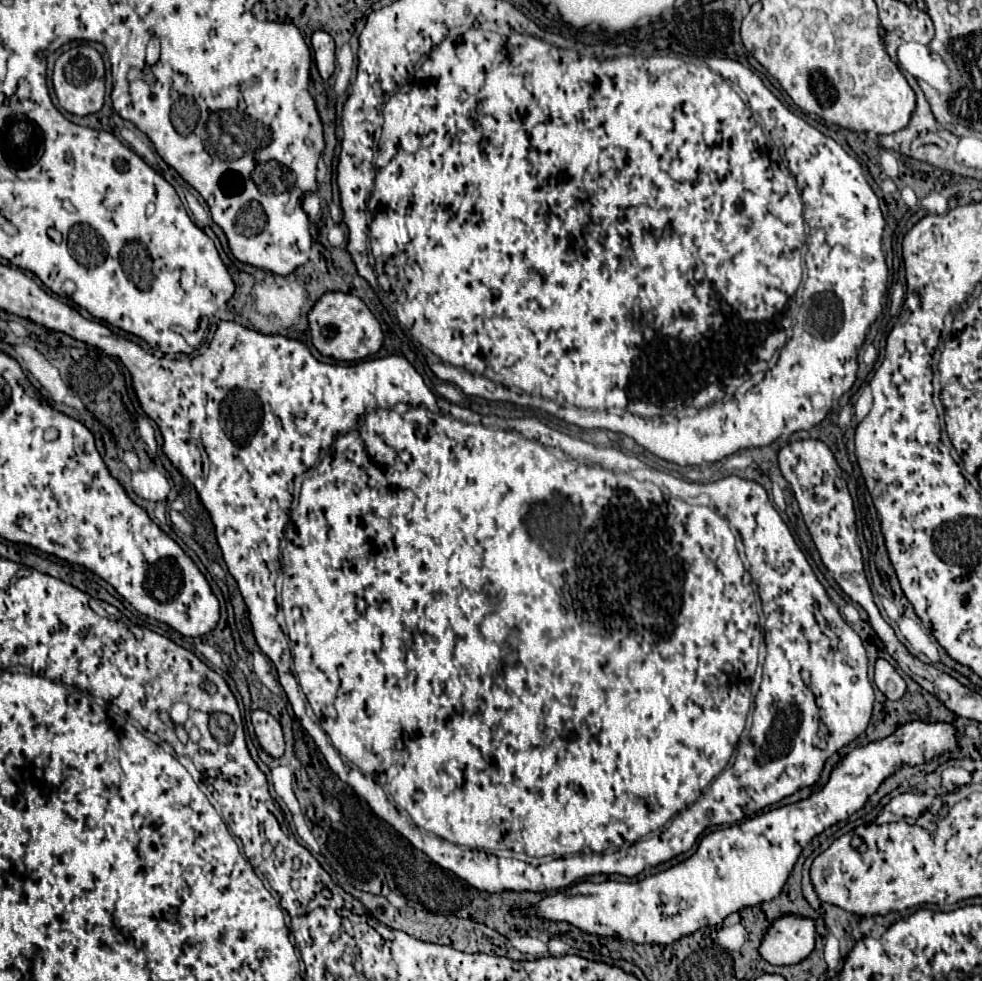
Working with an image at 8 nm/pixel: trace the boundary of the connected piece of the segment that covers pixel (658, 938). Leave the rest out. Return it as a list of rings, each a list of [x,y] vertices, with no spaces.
[[[921,719],[907,721],[889,737],[851,749],[833,767],[827,785],[809,799],[755,815],[751,821],[705,835],[695,855],[667,871],[633,883],[605,881],[595,885],[581,881],[565,891],[543,897],[535,903],[531,913],[539,913],[539,917],[547,921],[567,921],[581,931],[599,937],[617,937],[649,945],[675,943],[681,937],[695,933],[699,927],[717,925],[729,913],[777,897],[801,851],[813,837],[857,813],[879,789],[879,785],[899,771],[899,767],[931,763],[943,753],[957,749],[957,729],[953,723]]]

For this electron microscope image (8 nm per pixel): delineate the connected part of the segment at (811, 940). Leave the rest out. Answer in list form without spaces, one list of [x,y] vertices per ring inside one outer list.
[[[783,917],[767,929],[759,955],[771,965],[795,965],[815,949],[815,921],[805,917]]]

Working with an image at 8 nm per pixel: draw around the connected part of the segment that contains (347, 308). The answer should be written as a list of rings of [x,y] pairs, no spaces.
[[[325,293],[309,311],[309,329],[315,349],[325,357],[339,361],[361,361],[377,353],[383,345],[383,331],[379,321],[359,297],[347,293]]]

